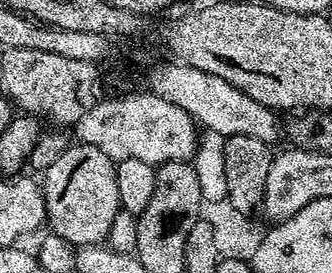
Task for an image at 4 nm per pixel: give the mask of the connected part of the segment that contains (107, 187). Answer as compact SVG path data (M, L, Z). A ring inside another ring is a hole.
M78 142L44 170L46 176L40 180L43 200L46 203L45 223L55 236L73 246L102 244L105 236L114 228L114 219L120 216L118 187L116 186L115 161L96 150L96 146Z

